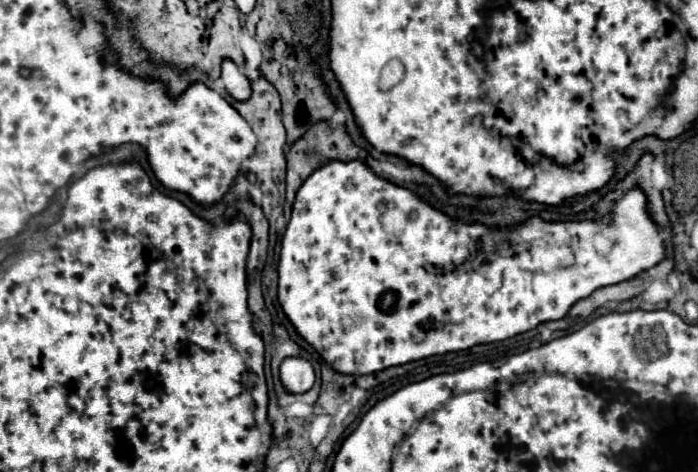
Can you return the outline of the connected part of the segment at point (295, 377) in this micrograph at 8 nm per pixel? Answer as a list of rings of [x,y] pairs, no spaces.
[[[289,357],[281,363],[281,381],[289,393],[305,393],[315,383],[313,365],[303,357]]]

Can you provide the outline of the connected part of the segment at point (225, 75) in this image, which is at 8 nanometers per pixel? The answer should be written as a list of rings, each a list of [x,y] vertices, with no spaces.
[[[225,59],[221,67],[223,67],[221,79],[223,79],[227,91],[231,93],[231,97],[237,99],[237,101],[249,99],[249,95],[251,95],[251,83],[249,83],[249,79],[241,73],[241,69],[239,69],[231,59]]]

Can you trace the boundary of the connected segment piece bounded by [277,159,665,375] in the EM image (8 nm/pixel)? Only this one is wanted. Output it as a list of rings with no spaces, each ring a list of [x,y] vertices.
[[[353,159],[353,161],[327,161],[319,169],[315,169],[309,179],[301,185],[297,191],[297,199],[293,203],[293,213],[283,241],[281,241],[281,257],[277,265],[278,293],[277,298],[289,321],[295,325],[297,333],[309,341],[317,353],[339,373],[349,375],[369,375],[381,369],[387,369],[391,365],[403,365],[409,361],[417,361],[429,355],[441,355],[449,351],[463,351],[469,347],[475,347],[479,343],[495,343],[509,339],[517,333],[525,333],[529,329],[535,329],[539,323],[563,319],[567,311],[579,301],[589,297],[595,289],[617,285],[621,281],[629,281],[637,277],[639,273],[659,265],[665,259],[665,245],[663,245],[663,233],[659,225],[653,221],[649,209],[647,209],[647,195],[645,191],[635,185],[629,191],[625,191],[617,201],[611,213],[599,221],[587,219],[587,221],[543,221],[541,217],[529,217],[523,223],[495,229],[485,227],[479,223],[459,223],[439,209],[425,203],[419,195],[413,191],[399,187],[383,177],[379,177],[365,161]]]

